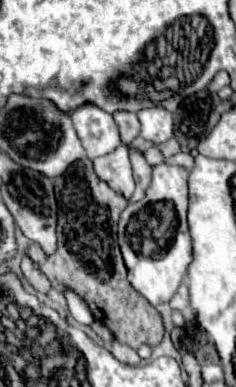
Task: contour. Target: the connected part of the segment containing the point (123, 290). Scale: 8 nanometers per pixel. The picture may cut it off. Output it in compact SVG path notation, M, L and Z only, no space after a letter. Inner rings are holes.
M89 158L73 162L65 174L55 178L55 198L59 204L59 250L49 256L39 270L51 280L53 288L71 288L77 292L93 310L95 320L103 322L119 342L135 350L141 344L149 344L151 348L157 346L163 340L161 316L127 282L127 268L117 244L117 220L127 206L127 200L115 194L107 182L95 174Z

